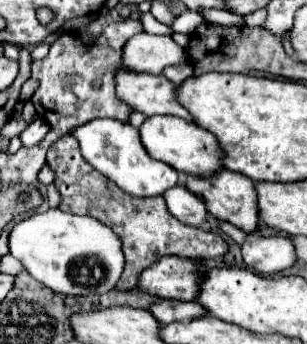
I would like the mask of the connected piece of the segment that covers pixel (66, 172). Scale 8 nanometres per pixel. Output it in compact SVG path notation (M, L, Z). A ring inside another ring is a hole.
M66 135L52 145L48 149L46 161L54 169L54 185L62 193L60 209L74 215L90 215L120 235L126 257L126 269L122 273L122 279L118 281L118 289L136 289L140 273L164 255L214 259L224 257L228 253L228 243L220 235L204 231L200 227L184 225L178 219L174 219L166 211L166 203L162 197L132 197L118 189L116 183L110 183L100 171L96 171L86 159L82 159L78 141L72 135Z

